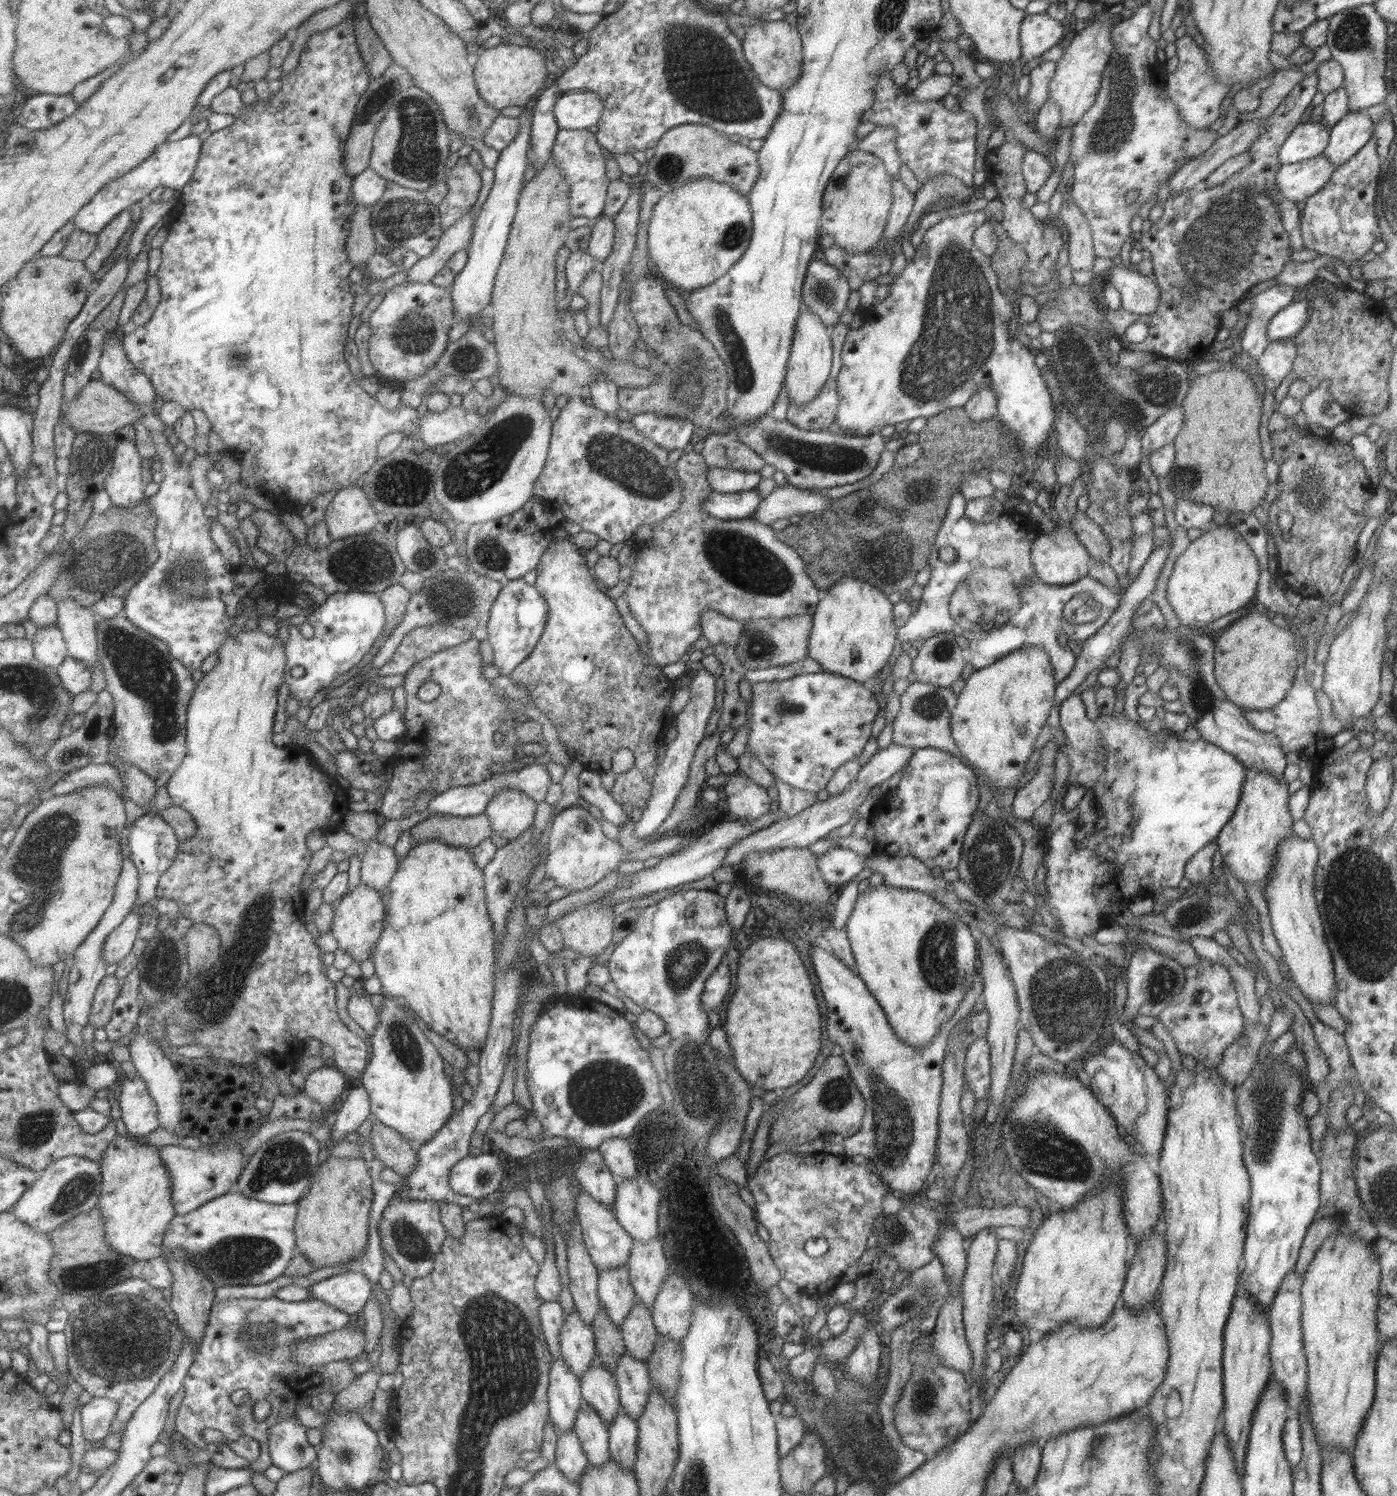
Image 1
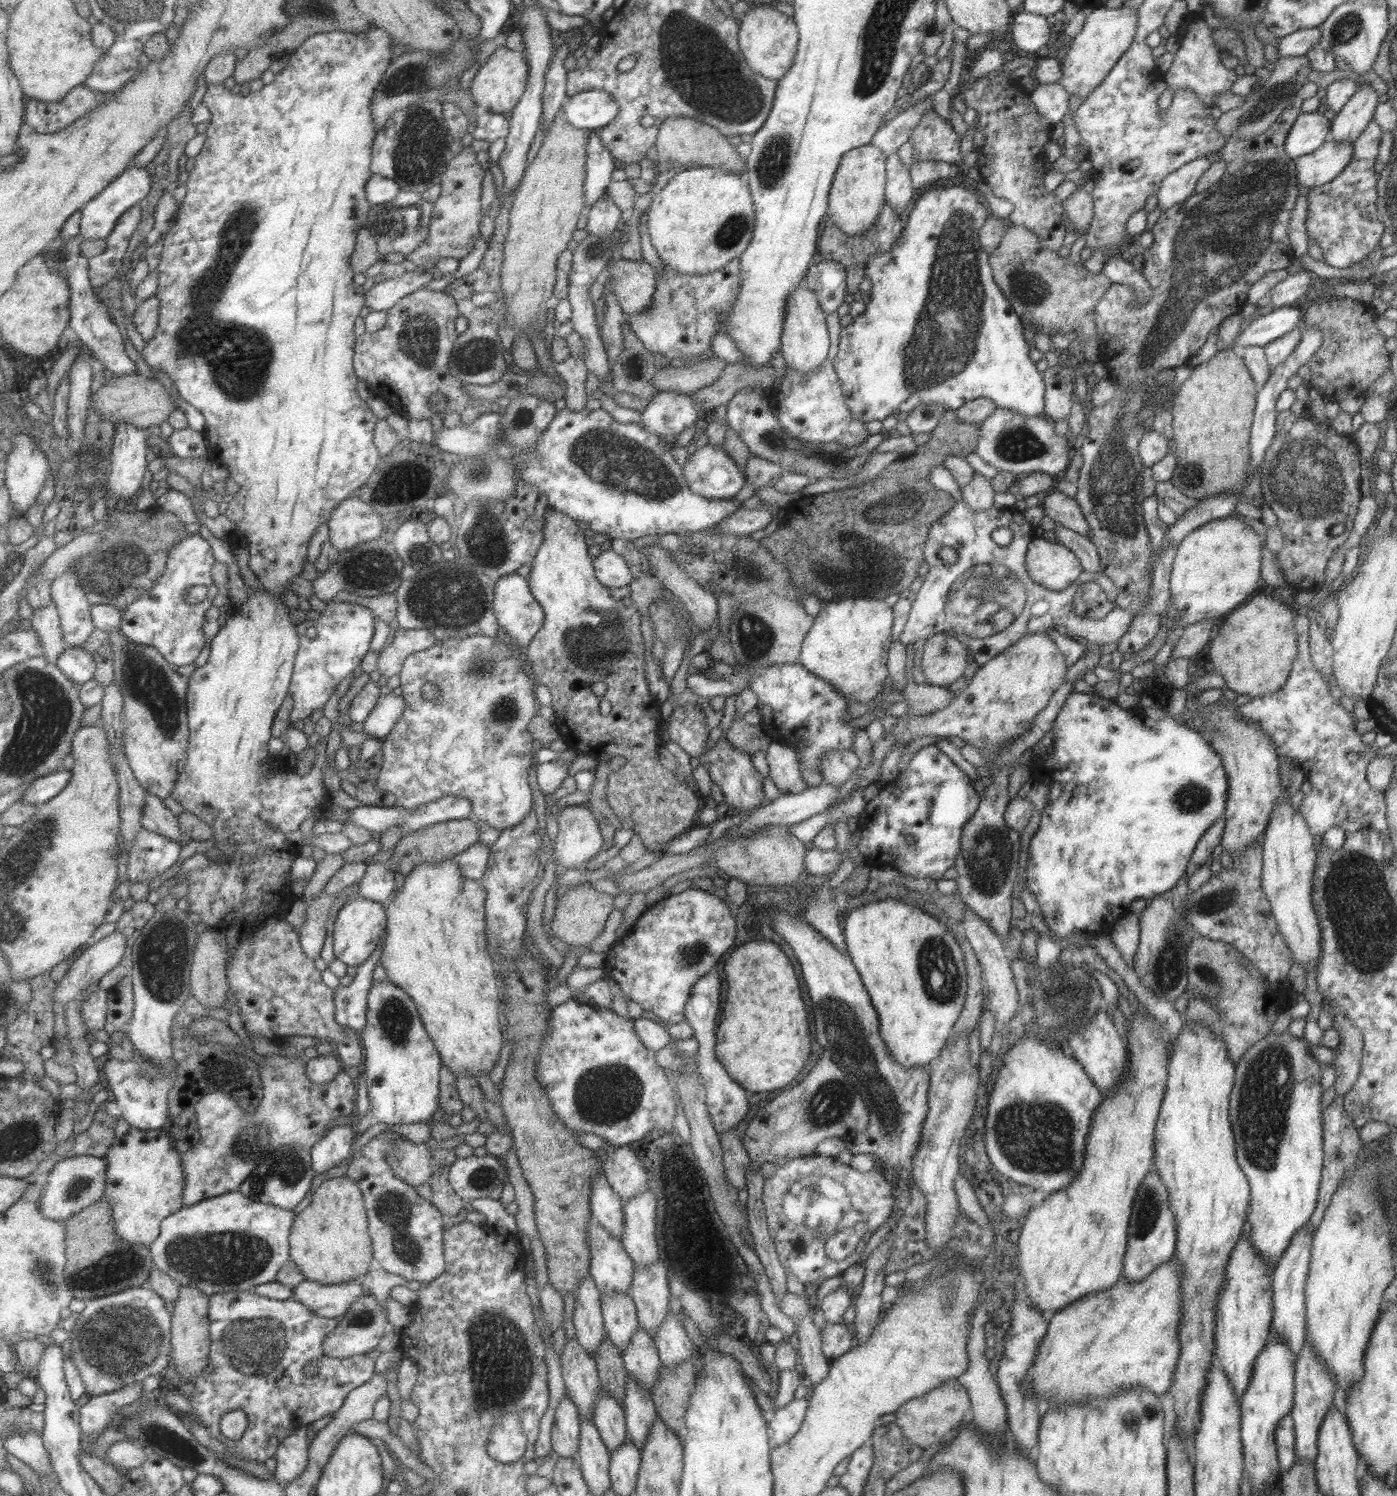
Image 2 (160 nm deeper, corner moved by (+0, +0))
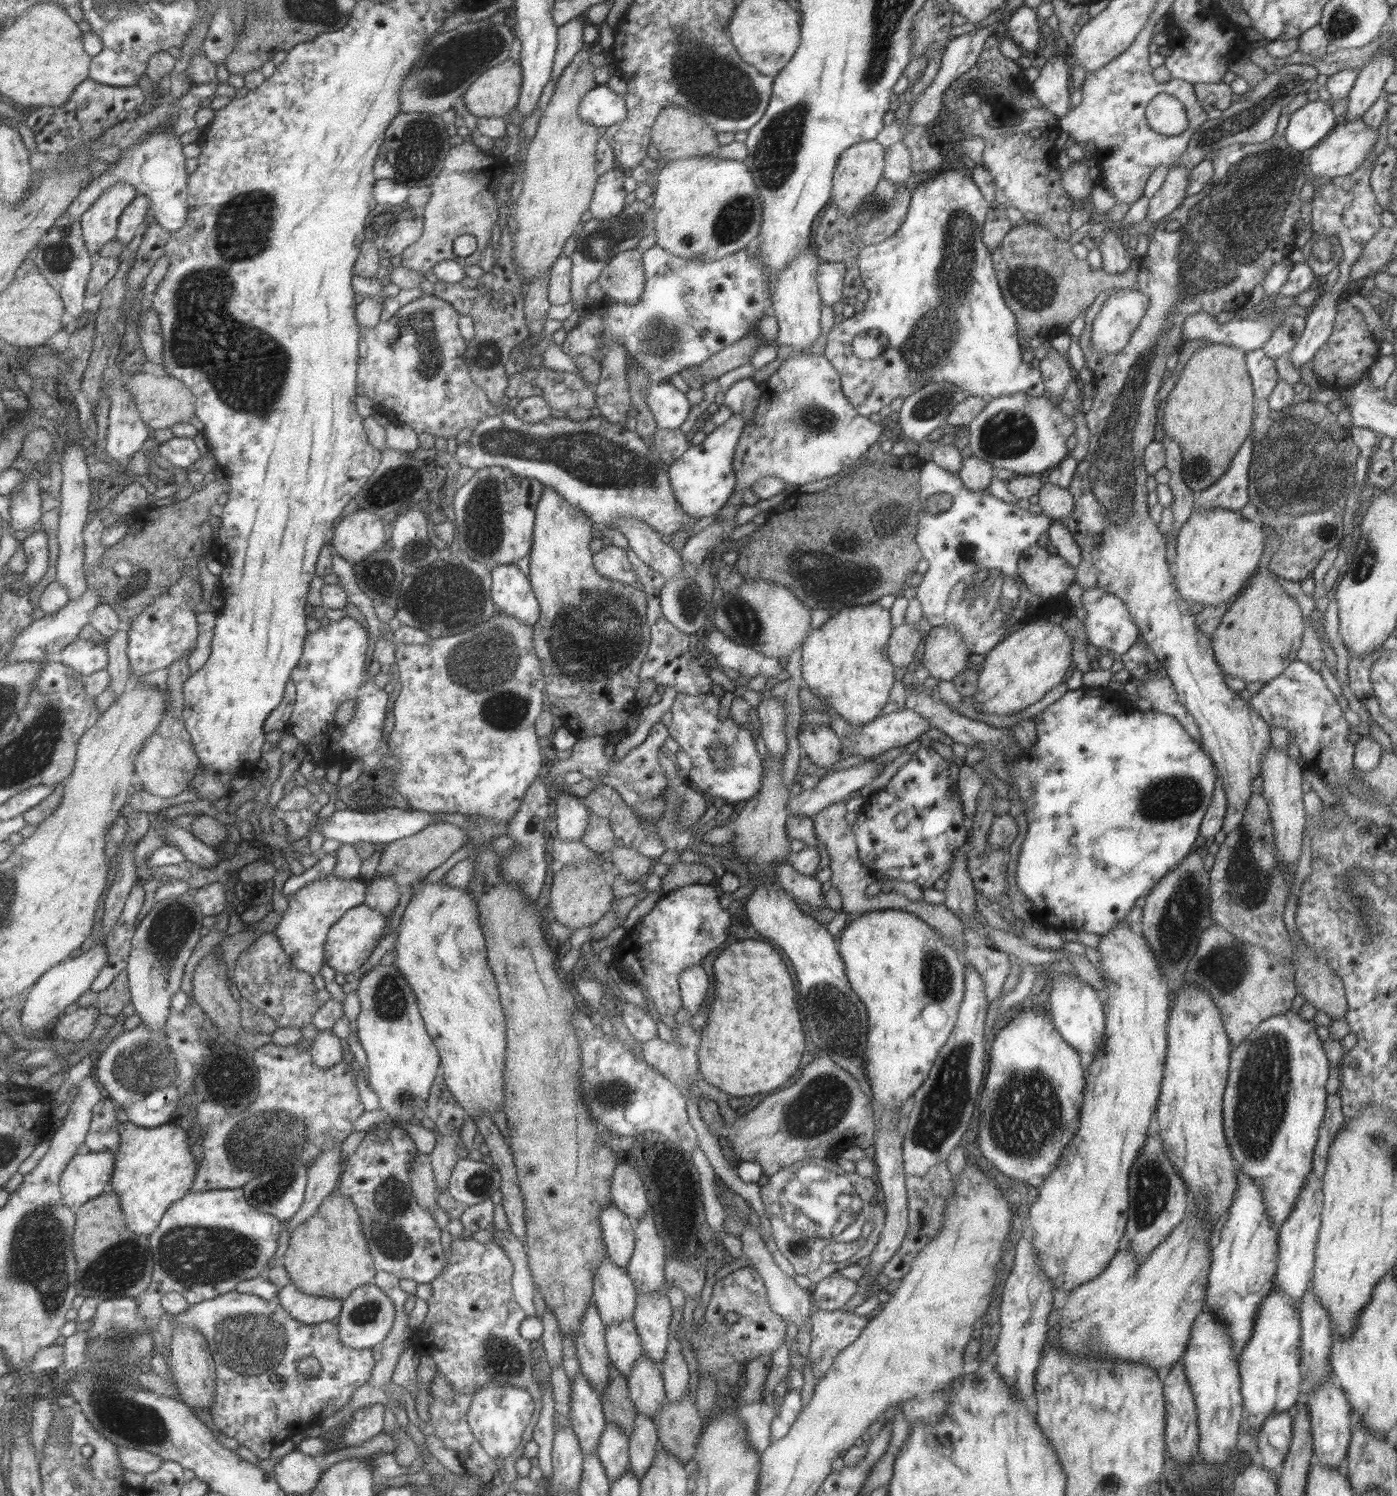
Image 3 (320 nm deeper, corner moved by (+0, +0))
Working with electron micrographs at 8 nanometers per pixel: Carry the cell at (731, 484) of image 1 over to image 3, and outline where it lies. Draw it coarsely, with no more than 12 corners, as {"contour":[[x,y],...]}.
{"contour":[[732,415],[667,465],[681,510],[716,514],[734,492],[744,425]]}

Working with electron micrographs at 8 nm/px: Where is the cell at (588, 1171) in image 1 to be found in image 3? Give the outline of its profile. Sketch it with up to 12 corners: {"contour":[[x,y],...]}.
{"contour":[[613,1204],[599,1213],[606,1256],[625,1271],[633,1222]]}

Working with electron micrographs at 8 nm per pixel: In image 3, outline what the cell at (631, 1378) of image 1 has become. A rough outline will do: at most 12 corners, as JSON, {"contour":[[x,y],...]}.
{"contour":[[636,1413],[628,1466],[643,1478],[659,1449],[653,1419]]}

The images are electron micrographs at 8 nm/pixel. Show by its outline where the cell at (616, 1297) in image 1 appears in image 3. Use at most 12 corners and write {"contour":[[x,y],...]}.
{"contour":[[632,1319],[604,1332],[608,1362],[623,1376],[642,1356]]}

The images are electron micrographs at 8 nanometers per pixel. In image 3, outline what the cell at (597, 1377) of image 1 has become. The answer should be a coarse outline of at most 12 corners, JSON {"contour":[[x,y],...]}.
{"contour":[[606,1422],[596,1455],[607,1478],[628,1469],[628,1439]]}

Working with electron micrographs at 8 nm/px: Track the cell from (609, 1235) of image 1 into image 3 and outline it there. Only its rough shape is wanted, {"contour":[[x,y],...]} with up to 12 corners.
{"contour":[[605,1256],[592,1301],[607,1327],[631,1319],[637,1295],[627,1272]]}

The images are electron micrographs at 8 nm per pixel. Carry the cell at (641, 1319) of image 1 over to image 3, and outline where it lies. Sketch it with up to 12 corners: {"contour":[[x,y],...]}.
{"contour":[[642,1354],[626,1377],[636,1413],[653,1420],[666,1397],[659,1362]]}

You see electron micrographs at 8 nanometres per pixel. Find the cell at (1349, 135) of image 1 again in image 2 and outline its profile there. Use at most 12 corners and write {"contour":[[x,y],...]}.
{"contour":[[1356,89],[1333,120],[1329,138],[1353,142],[1374,116],[1378,95]]}

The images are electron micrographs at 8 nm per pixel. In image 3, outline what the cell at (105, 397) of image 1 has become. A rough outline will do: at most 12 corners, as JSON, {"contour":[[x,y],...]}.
{"contour":[[142,370],[127,386],[143,420],[172,429],[196,416],[196,396],[173,375]]}

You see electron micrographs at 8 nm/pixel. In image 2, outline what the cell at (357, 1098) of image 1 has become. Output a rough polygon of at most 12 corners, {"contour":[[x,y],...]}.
{"contour":[[335,1125],[311,1147],[317,1176],[339,1165],[354,1144],[354,1127]]}

